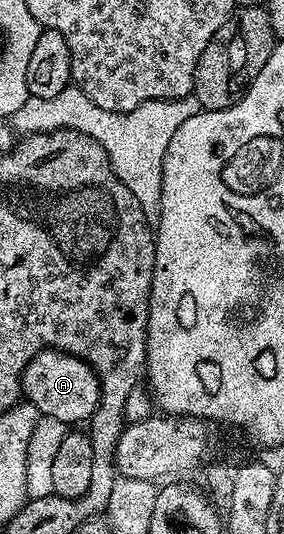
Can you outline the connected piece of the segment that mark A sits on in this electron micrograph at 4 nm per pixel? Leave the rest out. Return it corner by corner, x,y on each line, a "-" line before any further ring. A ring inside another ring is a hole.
39,351
26,365
20,385
23,398
37,407
41,416
57,418
67,425
80,425
83,419
84,422
91,420
100,400
100,382
91,365
64,351

